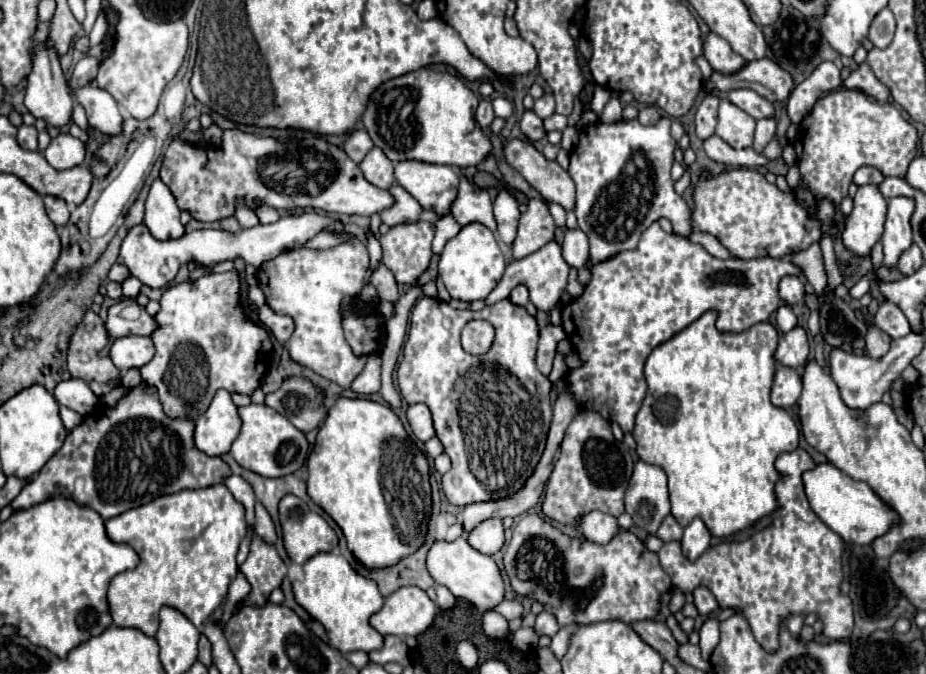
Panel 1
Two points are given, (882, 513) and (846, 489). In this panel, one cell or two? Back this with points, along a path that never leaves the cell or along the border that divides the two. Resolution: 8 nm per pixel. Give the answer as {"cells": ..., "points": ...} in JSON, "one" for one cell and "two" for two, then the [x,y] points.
{"cells":"one","points":[[859,506]]}

